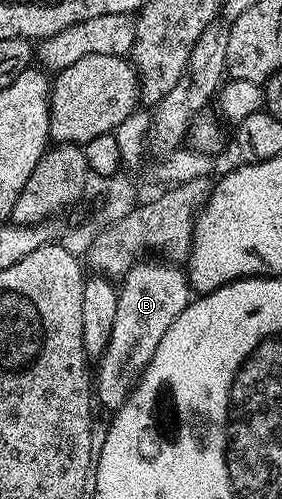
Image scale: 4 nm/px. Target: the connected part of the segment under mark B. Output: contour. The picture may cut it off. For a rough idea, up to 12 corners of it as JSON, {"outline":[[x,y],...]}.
{"outline":[[134,263],[93,395],[127,402],[193,299],[182,266]]}

